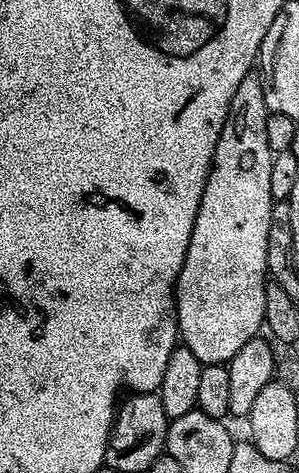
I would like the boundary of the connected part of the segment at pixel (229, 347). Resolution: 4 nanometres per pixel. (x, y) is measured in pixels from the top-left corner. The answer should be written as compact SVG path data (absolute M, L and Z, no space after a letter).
M256 74L238 82L238 90L230 102L228 117L214 150L190 246L186 250L180 277L176 279L178 336L183 347L192 351L201 365L227 364L238 350L242 350L242 346L246 346L246 342L257 339L259 332L256 331L264 324L264 285L268 271L266 250L274 203L270 194L270 166L274 154L270 150L270 142L266 142L266 118L270 113L264 97L265 87L265 81L260 81Z

